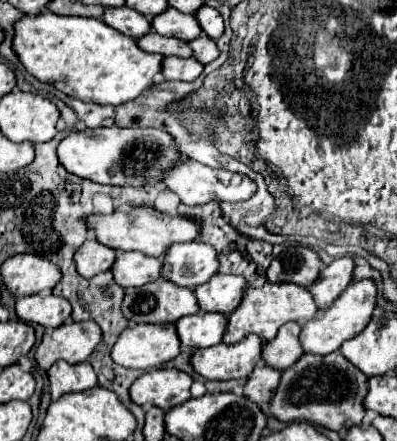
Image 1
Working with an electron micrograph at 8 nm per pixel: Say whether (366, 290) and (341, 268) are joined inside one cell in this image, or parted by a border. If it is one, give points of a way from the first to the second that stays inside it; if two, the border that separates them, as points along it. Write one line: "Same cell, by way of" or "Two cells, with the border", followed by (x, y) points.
Two cells, with the border (319, 312), (329, 309), (332, 306), (332, 303), (334, 303), (334, 301), (336, 301), (336, 299), (350, 286), (350, 283), (353, 282)

